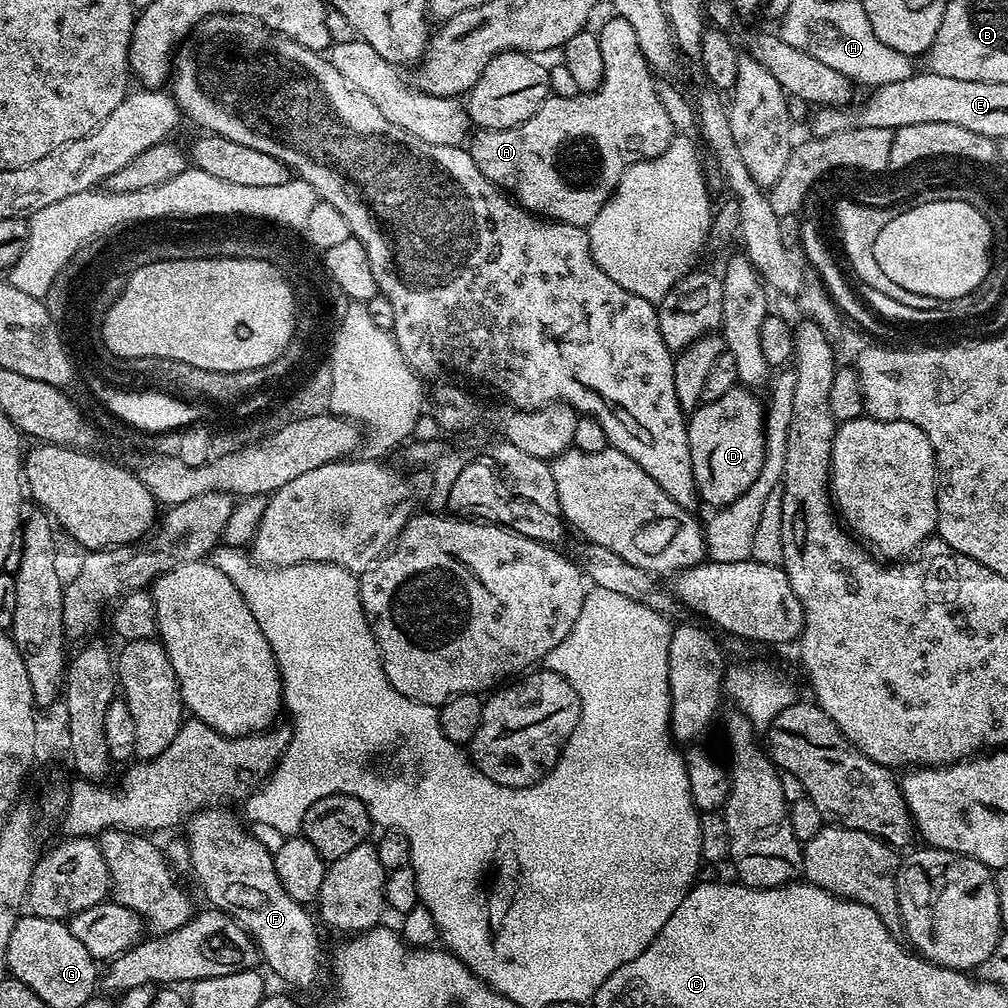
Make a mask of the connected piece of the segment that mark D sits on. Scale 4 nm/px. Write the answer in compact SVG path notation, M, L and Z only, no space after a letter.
M731 388L722 398L701 403L687 417L690 462L694 462L694 478L699 499L722 509L742 497L758 477L764 458L765 401L760 401L751 388Z

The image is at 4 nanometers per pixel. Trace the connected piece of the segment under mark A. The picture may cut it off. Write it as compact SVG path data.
M613 15L611 19L606 21L601 28L598 28L600 45L602 46L602 66L604 67L604 81L602 86L598 86L598 90L582 92L578 96L570 98L558 97L553 94L549 95L548 99L542 102L540 109L526 122L522 122L513 128L503 128L502 130L481 128L473 131L470 136L470 151L474 158L474 166L478 166L478 170L482 170L484 177L496 185L497 188L510 194L511 199L519 204L521 208L541 218L547 218L552 222L578 224L581 226L591 224L593 218L598 214L598 210L602 210L604 203L612 197L612 191L616 189L622 174L626 174L628 167L631 164L637 164L639 160L652 160L658 154L662 154L662 150L666 150L666 146L670 146L674 135L670 117L666 114L666 109L662 106L662 101L658 98L655 90L654 73L649 68L646 58L642 54L642 46L638 46L638 37L634 34L634 26L630 26L630 22L626 22L626 18L618 15Z

